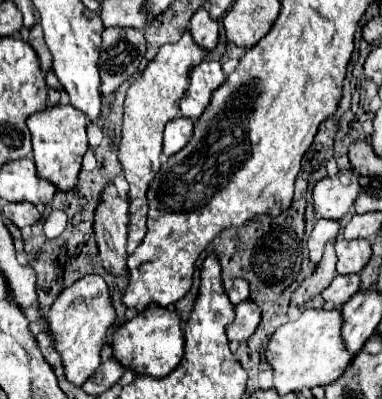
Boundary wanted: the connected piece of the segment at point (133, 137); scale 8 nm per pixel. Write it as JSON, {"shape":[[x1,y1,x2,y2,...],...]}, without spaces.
{"shape":[[185,30,181,40,175,44,165,44,159,48,157,56,149,62,143,76,137,78,127,90,125,116,123,116,123,138,119,144,119,162,123,166,125,180,129,182,129,244,127,252,133,254,135,248,143,242,147,234,147,188,155,174,159,172,159,156,163,150,163,130,165,124,179,116,179,100,189,86,189,72,193,66,201,64,207,56,207,50,195,44,191,32]]}

